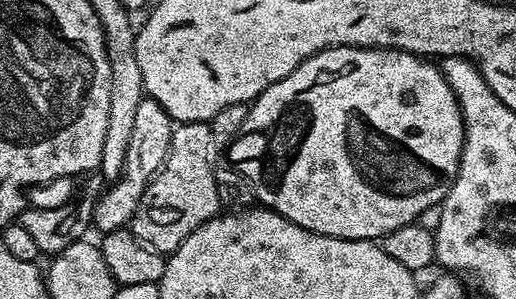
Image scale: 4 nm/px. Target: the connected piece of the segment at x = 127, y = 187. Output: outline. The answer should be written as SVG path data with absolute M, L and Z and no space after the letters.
M144 99L141 107L137 107L133 136L129 138L123 174L119 176L119 180L110 182L102 190L99 200L95 203L93 225L96 230L99 228L100 234L130 226L137 207L145 195L147 185L159 174L159 168L165 163L165 159L169 155L172 128L171 116L156 101Z

